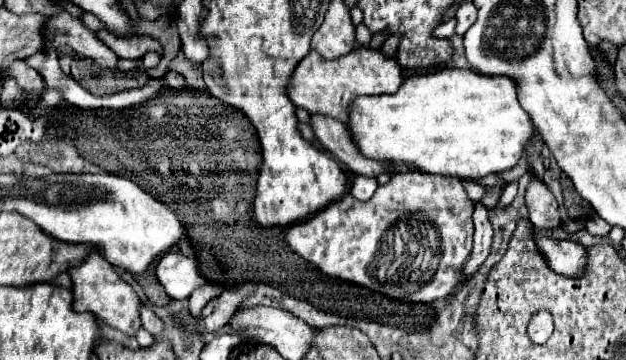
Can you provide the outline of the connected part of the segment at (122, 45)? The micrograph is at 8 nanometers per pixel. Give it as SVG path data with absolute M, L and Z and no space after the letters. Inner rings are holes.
M101 29L95 33L101 41L105 41L105 45L109 47L119 56L121 59L135 60L142 58L148 52L156 52L159 55L163 55L163 48L157 40L152 40L153 38L142 35L141 39L139 36L134 36L131 39L123 39L115 37Z

